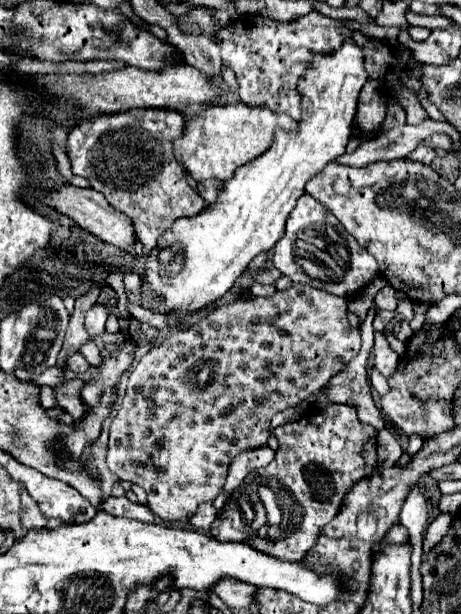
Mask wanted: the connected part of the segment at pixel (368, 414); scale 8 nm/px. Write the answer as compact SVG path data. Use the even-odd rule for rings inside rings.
M364 344L360 352L352 358L352 362L348 362L336 376L332 376L324 392L316 398L314 408L324 410L328 404L354 406L358 418L380 432L385 428L386 423L370 393L371 386L366 376L366 360L368 360L368 350Z

